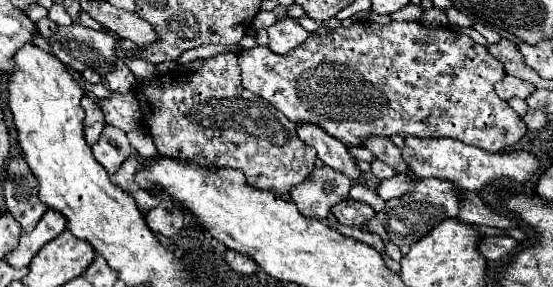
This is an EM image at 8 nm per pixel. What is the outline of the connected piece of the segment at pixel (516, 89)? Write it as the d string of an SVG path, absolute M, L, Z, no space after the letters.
M504 74L504 78L500 82L494 84L494 90L496 94L502 98L502 100L510 100L510 98L526 98L532 90L534 90L534 84L530 82L524 82L516 76L510 76L510 74Z

